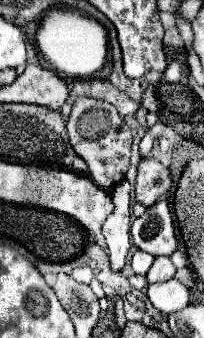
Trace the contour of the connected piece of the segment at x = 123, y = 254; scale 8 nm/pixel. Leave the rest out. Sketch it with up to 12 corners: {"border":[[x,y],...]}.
{"border":[[130,183],[114,187],[114,211],[102,225],[110,269],[130,249]]}

